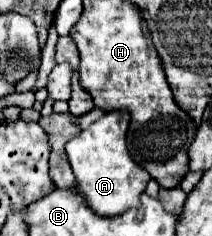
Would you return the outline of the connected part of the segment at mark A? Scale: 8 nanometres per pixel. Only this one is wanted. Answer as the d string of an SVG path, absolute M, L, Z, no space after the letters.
M107 112L103 118L95 120L87 130L67 142L67 156L77 178L75 190L85 198L87 206L105 218L127 212L139 204L139 196L145 192L151 176L139 170L129 156L125 136L129 118L127 112Z

